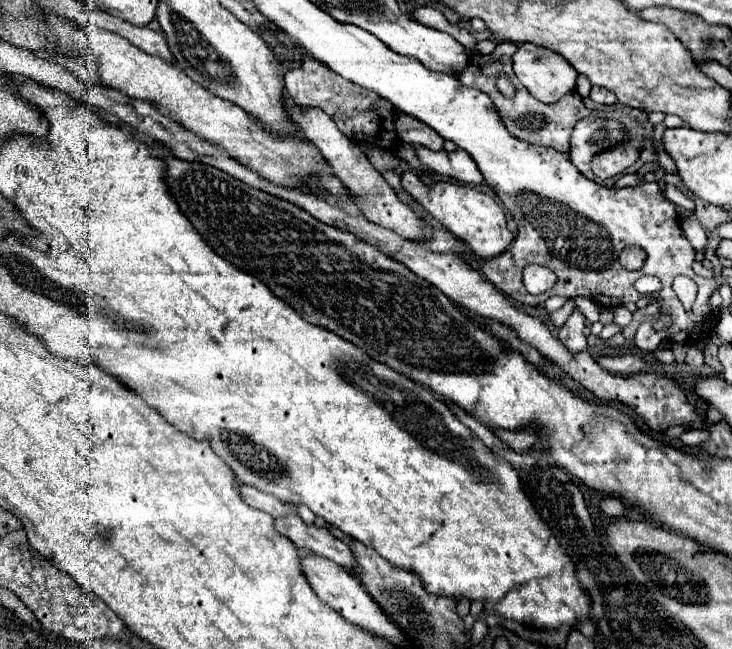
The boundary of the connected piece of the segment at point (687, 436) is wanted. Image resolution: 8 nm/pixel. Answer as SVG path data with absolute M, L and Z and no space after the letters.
M686 430L682 436L680 436L680 442L684 446L698 446L700 442L708 440L708 430Z

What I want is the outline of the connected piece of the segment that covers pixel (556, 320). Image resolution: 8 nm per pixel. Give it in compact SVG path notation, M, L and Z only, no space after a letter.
M568 300L560 310L556 310L556 312L552 312L550 314L550 320L552 320L552 324L556 326L556 328L562 328L562 324L568 320L568 316L570 316L570 312L574 312L576 310L576 304L574 304L574 300Z

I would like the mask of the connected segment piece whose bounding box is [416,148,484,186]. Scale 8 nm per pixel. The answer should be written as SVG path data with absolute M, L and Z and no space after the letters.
M416 148L416 150L418 150L420 162L432 168L434 172L438 172L440 176L456 178L458 182L472 184L472 186L480 186L484 182L476 162L468 156L468 152L460 148L454 152L446 152L446 150L428 152L428 148Z

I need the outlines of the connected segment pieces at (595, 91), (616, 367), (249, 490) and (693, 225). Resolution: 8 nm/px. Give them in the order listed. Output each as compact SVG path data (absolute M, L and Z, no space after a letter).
M592 86L590 98L592 98L596 104L614 104L614 102L616 102L616 96L614 96L610 90L602 88L602 86Z
M624 352L620 356L600 356L598 364L602 368L606 368L608 372L622 374L622 376L636 374L636 372L642 372L646 368L646 362L640 356L630 354L630 352Z
M236 480L236 484L238 484L238 492L240 492L242 500L244 500L248 506L266 512L266 514L270 514L272 518L278 518L278 516L294 514L294 512L296 512L292 506L282 504L276 496L270 496L270 494L266 494L266 492L262 492L262 490L256 490L254 486L242 484L240 480Z
M684 220L681 223L681 226L694 250L706 248L706 244L708 244L708 238L706 238L706 233L704 230L702 230L702 226L698 220Z

